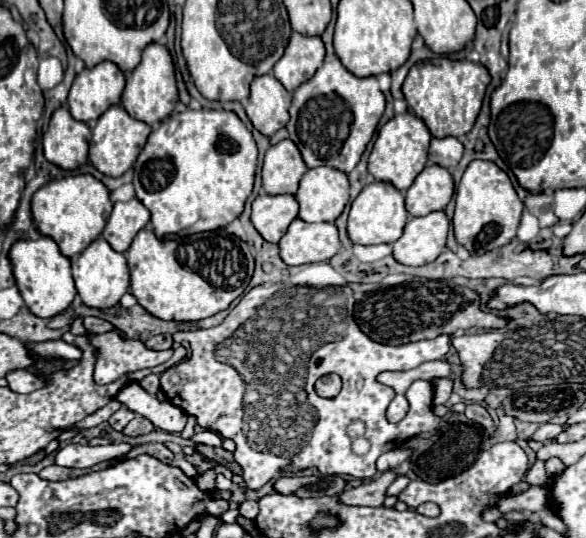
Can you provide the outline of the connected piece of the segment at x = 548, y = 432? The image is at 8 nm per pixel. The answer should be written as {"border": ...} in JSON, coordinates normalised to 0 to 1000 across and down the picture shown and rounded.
{"border":[[[930,786],[923,790],[903,816],[906,820],[920,820],[920,823],[933,823],[933,820],[944,820],[964,794],[961,790],[944,790],[944,786]]]}

